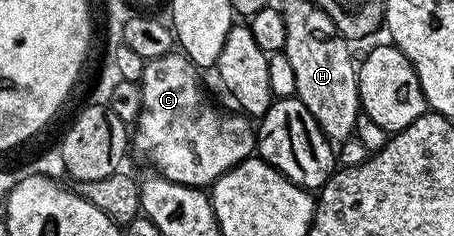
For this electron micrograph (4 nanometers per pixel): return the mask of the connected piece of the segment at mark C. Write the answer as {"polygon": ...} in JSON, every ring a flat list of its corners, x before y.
{"polygon":[[176,49,147,60,139,82,142,109,131,132,130,143,134,151,145,155,156,166,153,168,163,179,208,189,218,177,256,151,256,131,243,114,231,115,215,107,200,84,199,74,196,64]]}

